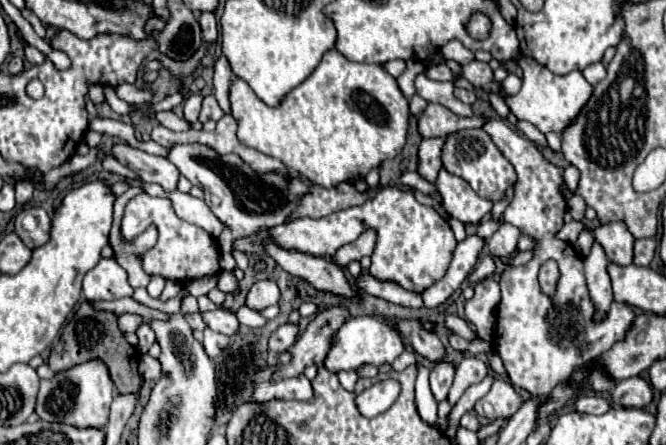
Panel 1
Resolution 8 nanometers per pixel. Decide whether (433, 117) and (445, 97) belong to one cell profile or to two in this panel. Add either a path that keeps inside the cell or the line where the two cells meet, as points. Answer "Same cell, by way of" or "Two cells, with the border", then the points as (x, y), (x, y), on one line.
Two cells, with the border (429, 103), (442, 104), (442, 106), (446, 106), (454, 114), (459, 114), (463, 117), (474, 117), (475, 115)

